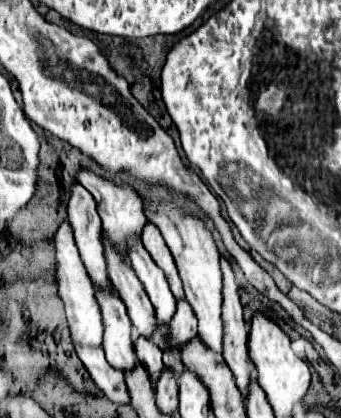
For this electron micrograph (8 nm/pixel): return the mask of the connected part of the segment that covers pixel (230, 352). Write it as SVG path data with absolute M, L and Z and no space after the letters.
M221 258L223 268L223 320L225 320L225 338L223 338L223 358L231 368L237 388L243 398L247 398L249 386L255 376L255 366L247 350L247 326L243 320L243 306L239 302L239 288L233 278L233 270L225 258Z

